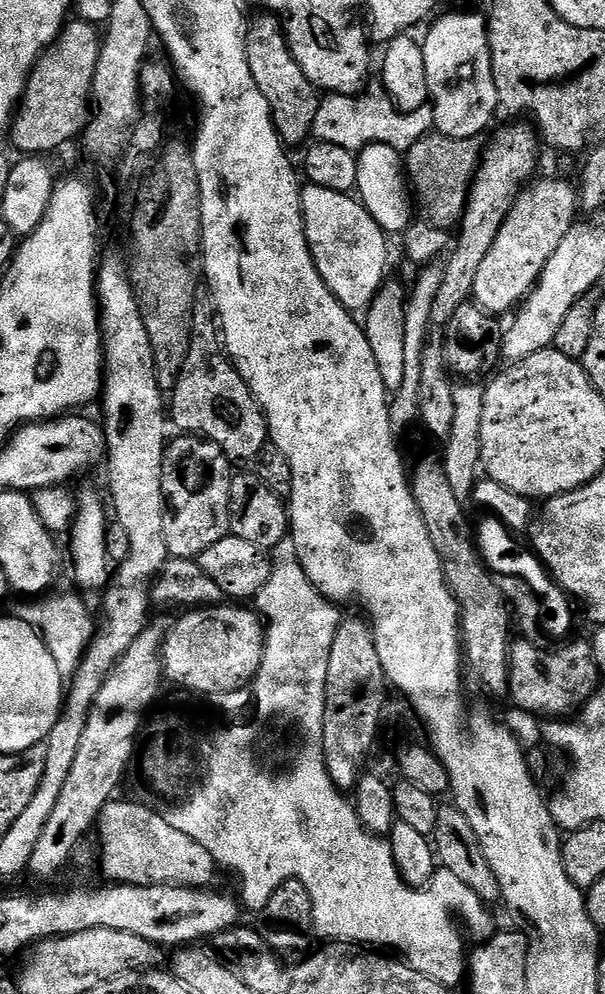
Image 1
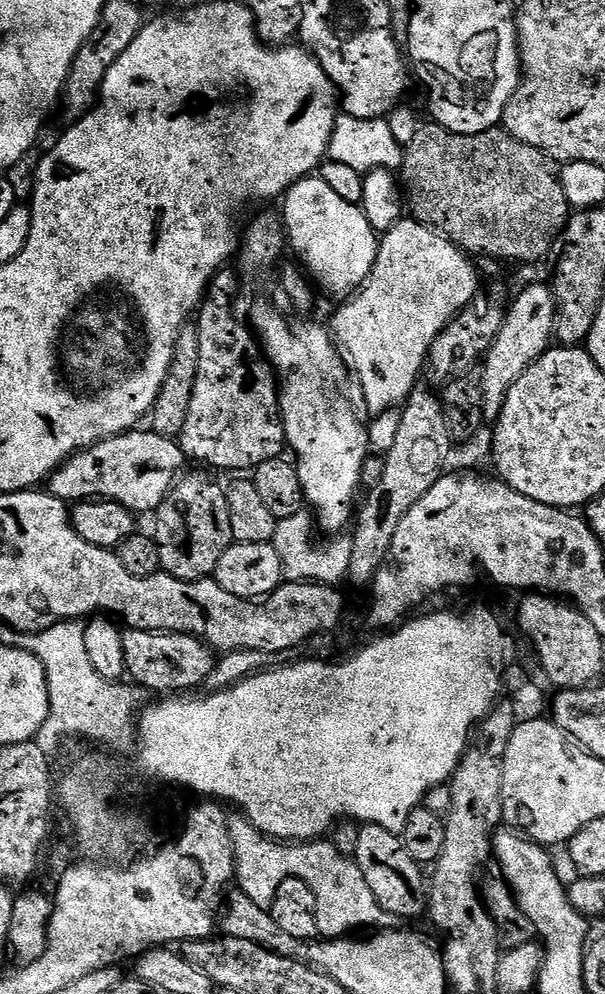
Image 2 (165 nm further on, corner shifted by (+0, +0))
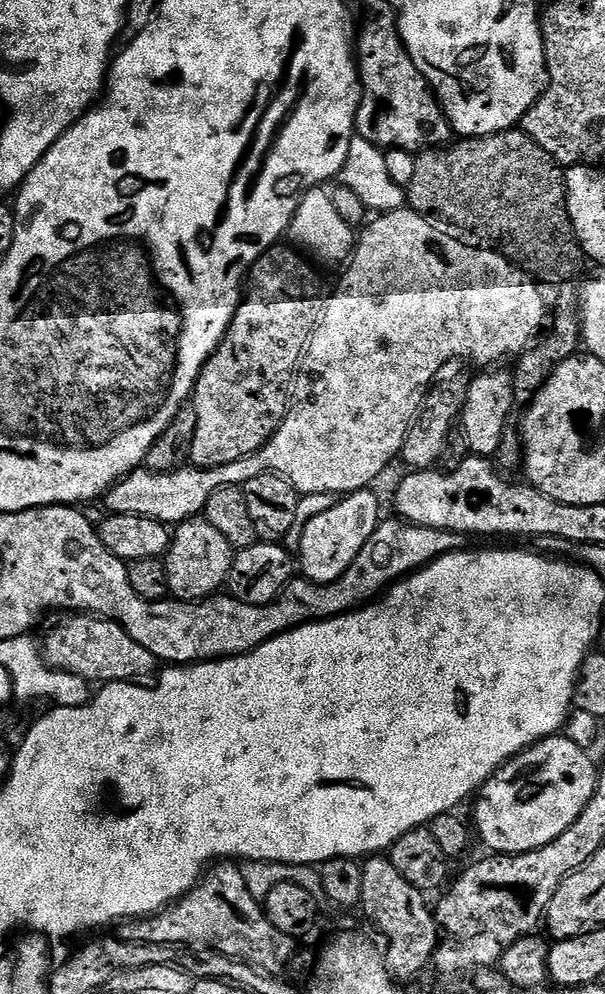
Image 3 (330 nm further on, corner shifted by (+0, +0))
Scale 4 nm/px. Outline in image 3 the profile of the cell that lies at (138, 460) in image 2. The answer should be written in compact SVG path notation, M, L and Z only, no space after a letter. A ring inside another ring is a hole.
M407 207L377 215L373 220L376 221L372 225L369 223L363 229L364 233L362 231L359 233L354 251L343 269L343 271L345 270L344 277L341 278L336 293L333 296L331 293L324 301L320 321L316 324L310 342L304 347L304 353L294 377L287 415L281 421L280 428L273 433L267 443L254 454L242 458L238 462L226 462L226 466L214 466L213 468L185 466L173 472L149 472L147 467L141 466L135 472L130 472L121 480L117 480L108 489L102 504L108 507L109 513L149 516L152 520L159 520L161 524L175 526L181 524L183 520L199 517L204 511L206 502L210 502L211 496L218 494L218 490L223 488L243 489L244 484L250 482L250 478L258 478L263 472L272 472L275 476L282 476L289 480L301 497L326 494L341 498L347 496L349 492L362 491L364 488L375 485L375 480L387 470L388 463L399 457L400 451L404 449L404 440L408 437L408 427L412 424L412 419L420 413L424 395L432 387L443 368L464 358L460 356L469 356L474 363L484 364L480 366L496 366L499 365L496 364L499 360L510 359L509 361L511 361L513 358L519 357L520 353L541 335L546 324L544 296L540 293L541 285L533 280L527 272L510 263L504 256L499 256L497 252L492 252L488 248L466 246L462 242L458 242L458 238L450 238L450 234L443 227L437 226L427 216L411 211Z

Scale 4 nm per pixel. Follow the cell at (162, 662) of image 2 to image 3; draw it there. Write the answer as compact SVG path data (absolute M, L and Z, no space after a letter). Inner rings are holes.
M68 614L42 640L43 660L50 668L81 676L87 682L140 682L158 668L158 661L146 646L138 646L122 625L95 614Z

